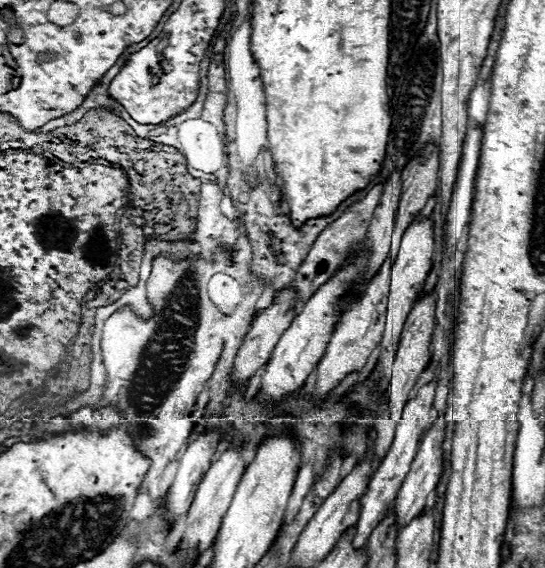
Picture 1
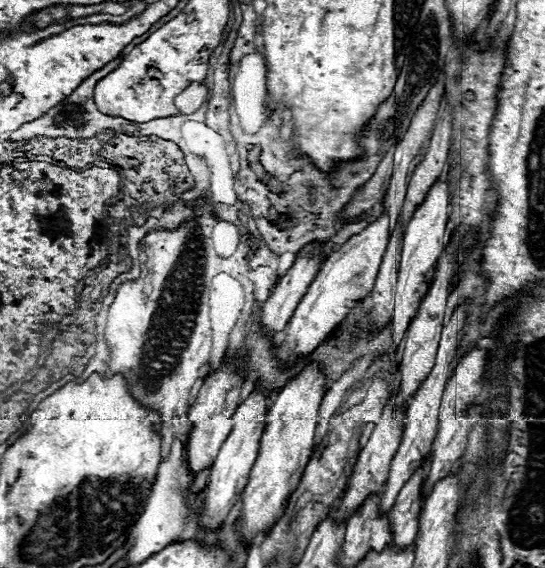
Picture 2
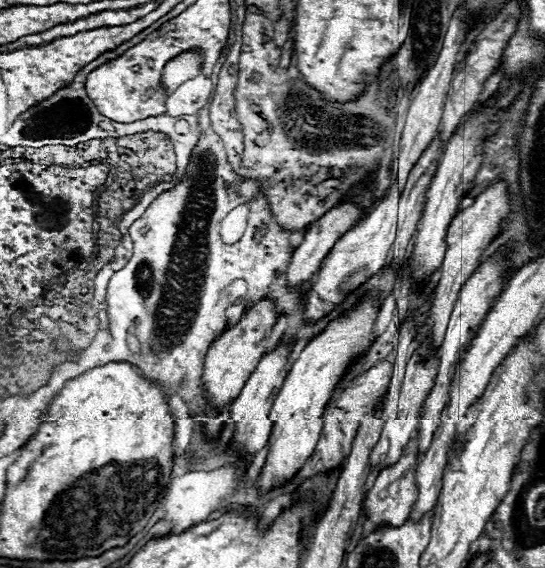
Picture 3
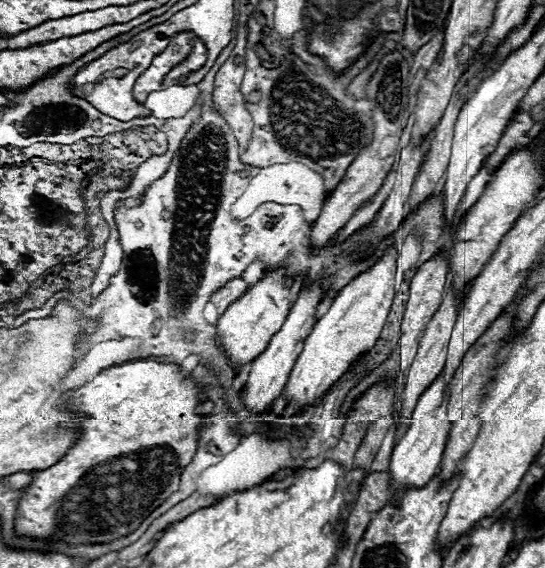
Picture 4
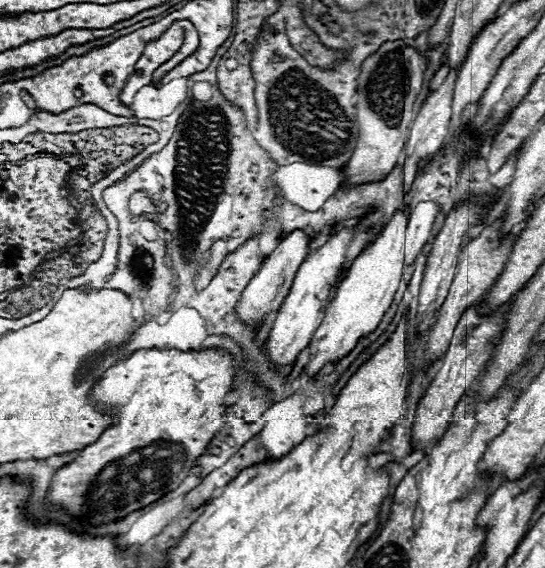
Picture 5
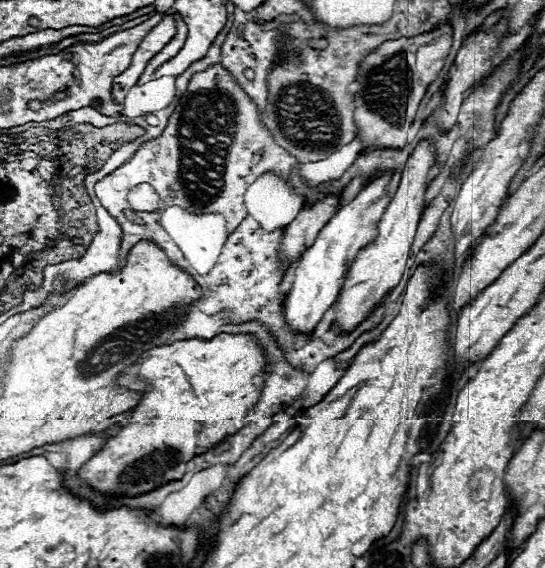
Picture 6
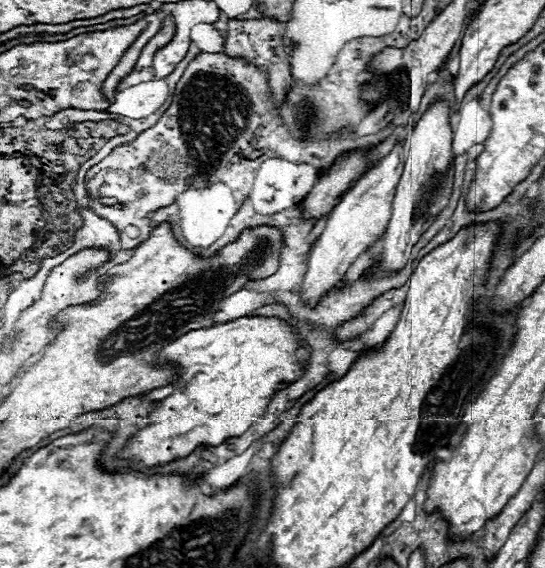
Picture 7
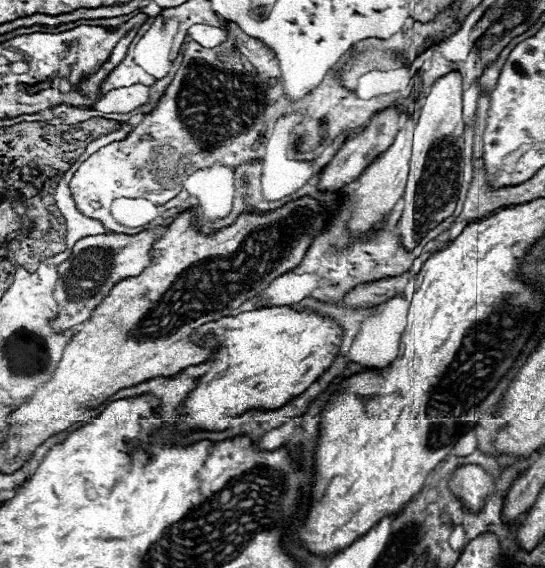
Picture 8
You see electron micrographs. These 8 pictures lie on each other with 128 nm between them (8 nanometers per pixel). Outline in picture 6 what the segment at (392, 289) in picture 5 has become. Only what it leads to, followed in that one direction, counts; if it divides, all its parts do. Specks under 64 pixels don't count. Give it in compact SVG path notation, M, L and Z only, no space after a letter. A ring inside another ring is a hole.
M420 142L416 146L414 154L406 162L400 186L398 186L392 202L388 204L384 216L380 218L376 240L372 240L358 252L356 260L352 262L352 268L348 270L348 276L340 288L336 316L332 322L332 326L336 326L340 332L346 332L346 334L352 332L362 320L366 320L372 314L372 310L384 300L384 296L388 296L390 290L400 282L418 222L422 218L424 194L428 188L426 178L428 178L428 170L432 166L434 166L432 142Z

